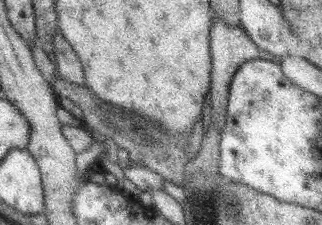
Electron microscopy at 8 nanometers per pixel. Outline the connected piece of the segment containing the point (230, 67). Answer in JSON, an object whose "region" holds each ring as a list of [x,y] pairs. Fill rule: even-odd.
{"region":[[[218,18],[212,19],[209,32],[209,51],[211,54],[210,116],[212,124],[218,128],[218,133],[220,133],[224,126],[224,116],[226,116],[226,96],[228,96],[230,80],[234,76],[235,70],[238,70],[238,66],[247,60],[258,57],[260,50],[239,24],[230,26]]]}

